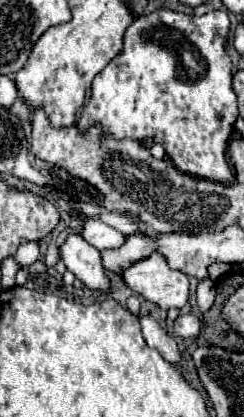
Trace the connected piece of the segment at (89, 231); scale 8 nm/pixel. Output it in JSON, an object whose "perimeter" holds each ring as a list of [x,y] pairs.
{"perimeter":[[[88,218],[84,220],[84,226],[82,226],[80,234],[94,248],[120,248],[126,242],[126,236],[120,234],[118,230],[110,228],[104,222],[88,220]]]}

